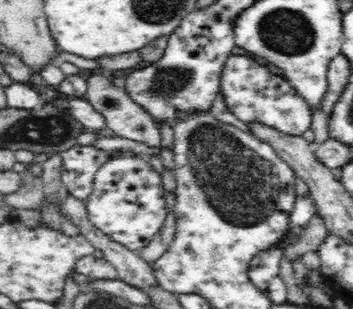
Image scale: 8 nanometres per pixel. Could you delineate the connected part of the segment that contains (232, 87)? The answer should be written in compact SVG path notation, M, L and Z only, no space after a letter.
M232 55L221 76L221 92L228 110L245 124L264 123L291 136L302 136L311 129L311 109L285 78L272 75L266 66L244 55Z

